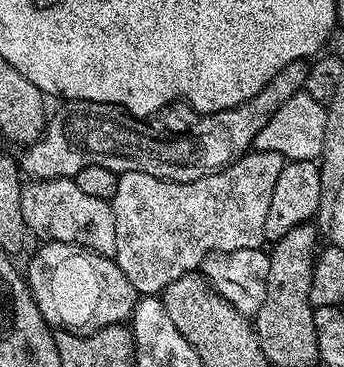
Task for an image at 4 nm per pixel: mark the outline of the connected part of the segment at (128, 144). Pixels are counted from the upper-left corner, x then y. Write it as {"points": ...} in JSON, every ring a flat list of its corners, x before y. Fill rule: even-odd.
{"points":[[295,61,282,67,254,99,233,109,203,115,183,103,150,117,135,117,120,105,64,101,57,104,60,106,53,113,51,110,41,137,27,146,24,154,19,154,18,168,25,178,33,181,55,177,75,179,82,167,91,165,110,167,117,175,142,171,167,181,197,181,228,168,249,152,255,146,258,131,270,123,274,111,303,90,307,74,308,65]]}

